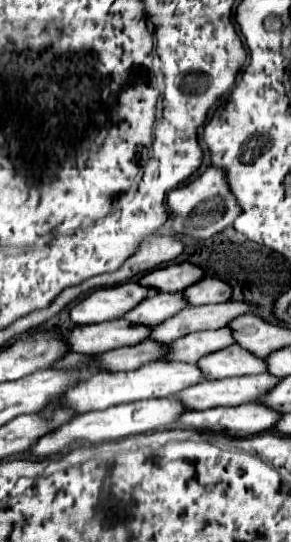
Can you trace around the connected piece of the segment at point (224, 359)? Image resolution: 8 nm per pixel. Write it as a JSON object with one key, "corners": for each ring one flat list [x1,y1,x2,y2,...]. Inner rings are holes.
{"corners":[[237,344,217,350,213,354,207,354,197,362,197,366,209,376,209,380,267,372,265,358,259,358]]}

